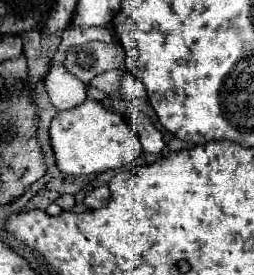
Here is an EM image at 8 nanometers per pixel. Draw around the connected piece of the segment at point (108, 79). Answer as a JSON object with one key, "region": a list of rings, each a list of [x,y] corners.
{"region":[[[115,69],[115,71],[109,71],[109,73],[97,75],[97,79],[93,79],[89,85],[95,87],[95,89],[101,89],[105,93],[113,93],[113,91],[117,93],[119,79],[121,79],[121,69]]]}

